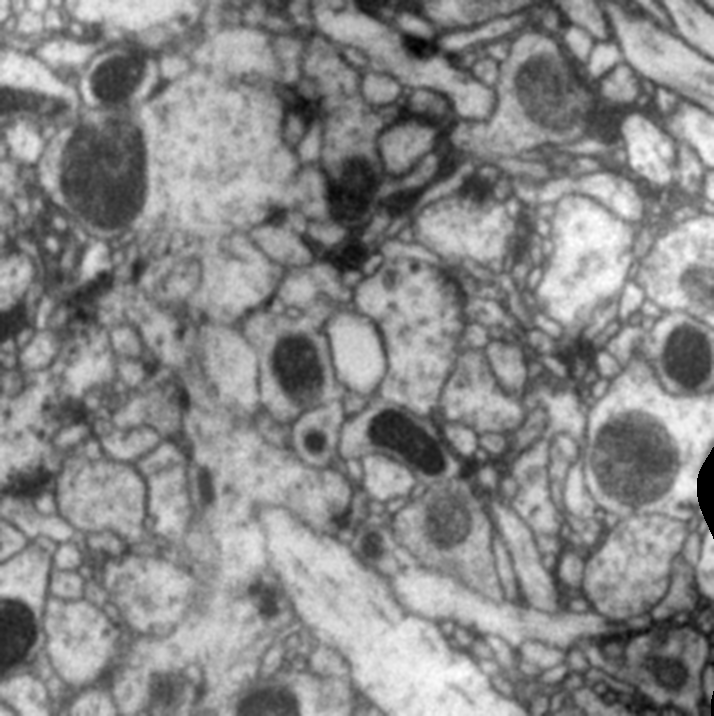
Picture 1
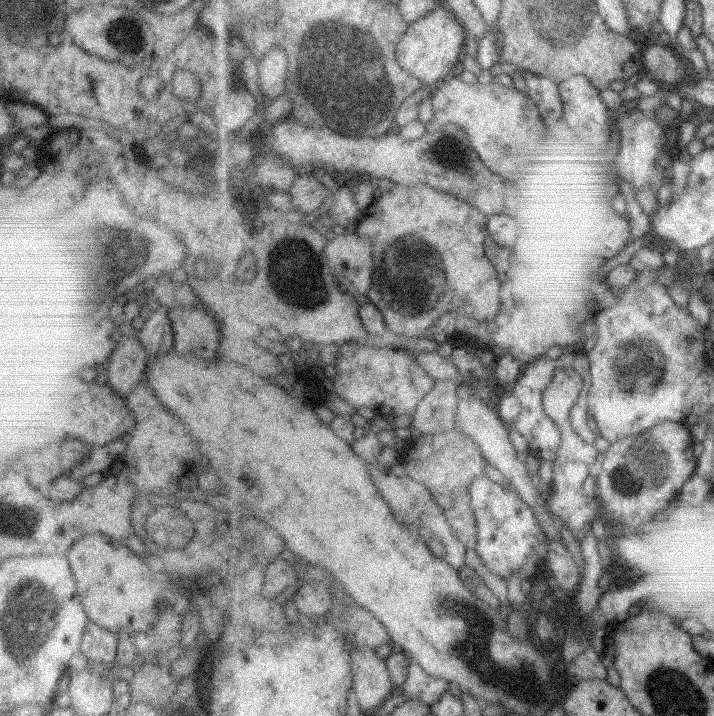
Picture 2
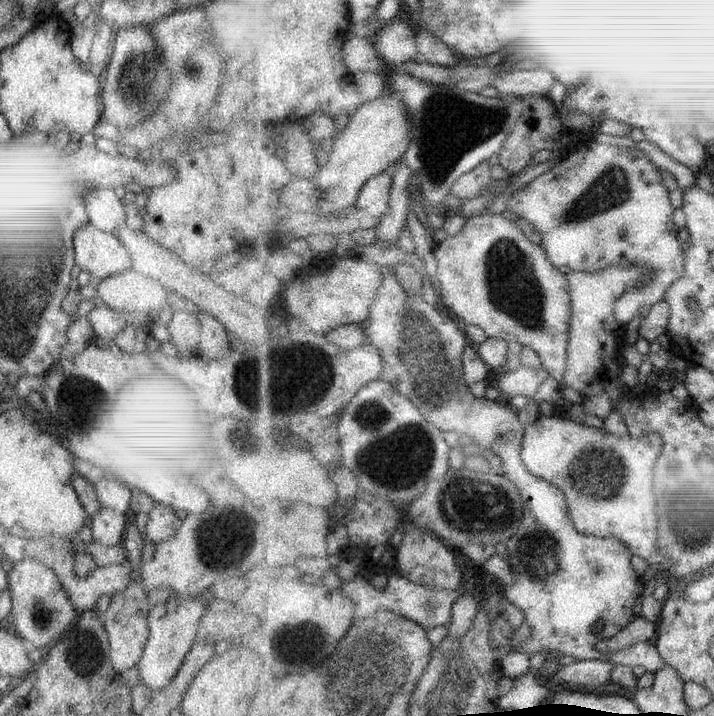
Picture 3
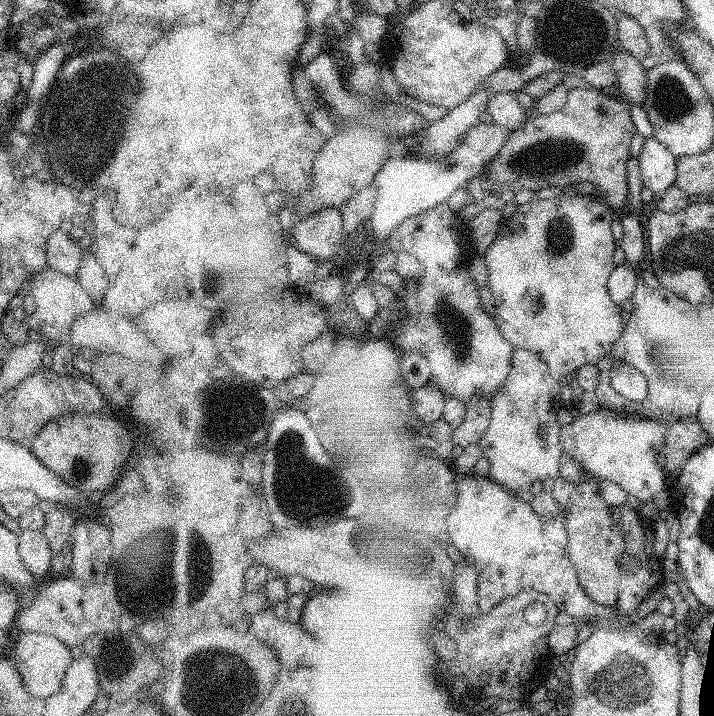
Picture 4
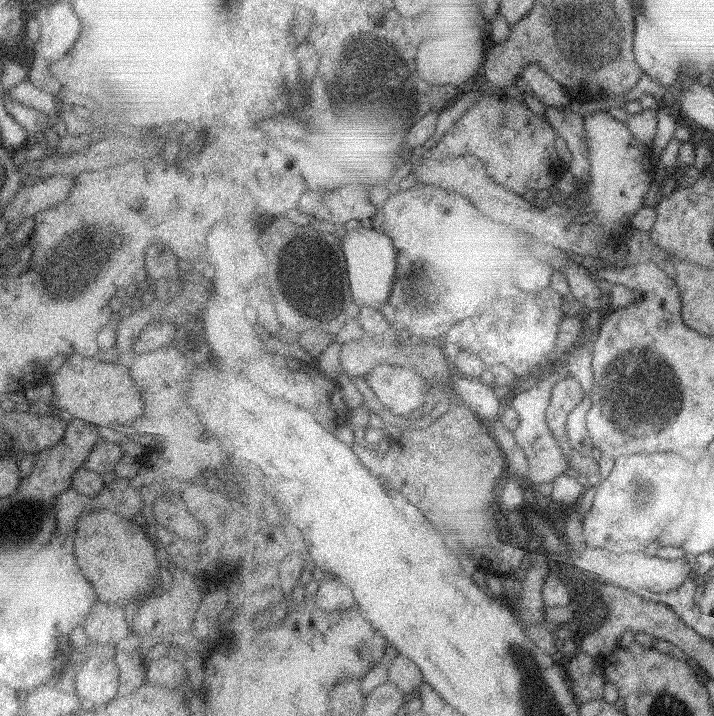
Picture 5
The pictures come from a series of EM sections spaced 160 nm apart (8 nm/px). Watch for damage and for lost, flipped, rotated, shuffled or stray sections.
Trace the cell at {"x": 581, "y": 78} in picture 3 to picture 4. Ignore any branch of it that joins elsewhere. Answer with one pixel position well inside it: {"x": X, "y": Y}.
{"x": 506, "y": 110}

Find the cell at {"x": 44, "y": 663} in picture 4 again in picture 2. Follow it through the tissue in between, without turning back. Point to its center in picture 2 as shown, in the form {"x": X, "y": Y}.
{"x": 99, "y": 647}

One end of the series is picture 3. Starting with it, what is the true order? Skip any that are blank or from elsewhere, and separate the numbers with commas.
3, 4, 1, 5, 2

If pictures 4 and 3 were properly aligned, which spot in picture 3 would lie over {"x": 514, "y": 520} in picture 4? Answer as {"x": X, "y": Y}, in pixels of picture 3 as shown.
{"x": 592, "y": 460}

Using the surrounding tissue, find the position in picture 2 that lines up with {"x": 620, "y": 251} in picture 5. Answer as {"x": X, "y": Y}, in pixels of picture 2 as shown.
{"x": 610, "y": 229}

